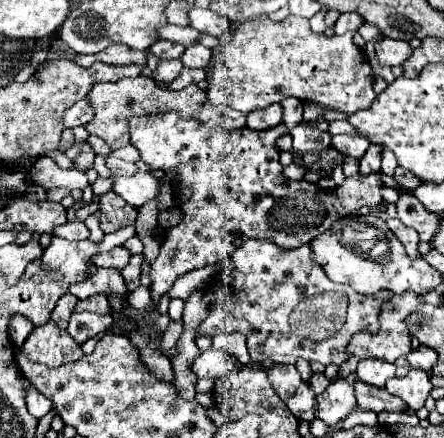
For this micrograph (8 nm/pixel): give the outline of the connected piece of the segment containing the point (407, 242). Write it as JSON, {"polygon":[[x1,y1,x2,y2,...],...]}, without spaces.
{"polygon":[[387,219,387,225,395,233,395,237,405,245,405,251,409,257,421,257,421,253,417,249,419,247,419,235,415,233,415,229,405,227,399,219]]}

